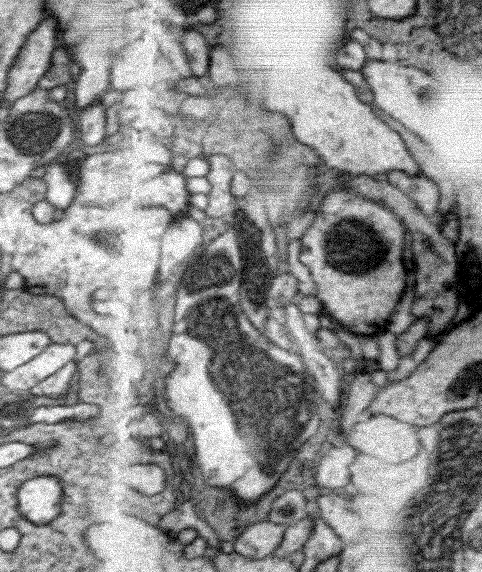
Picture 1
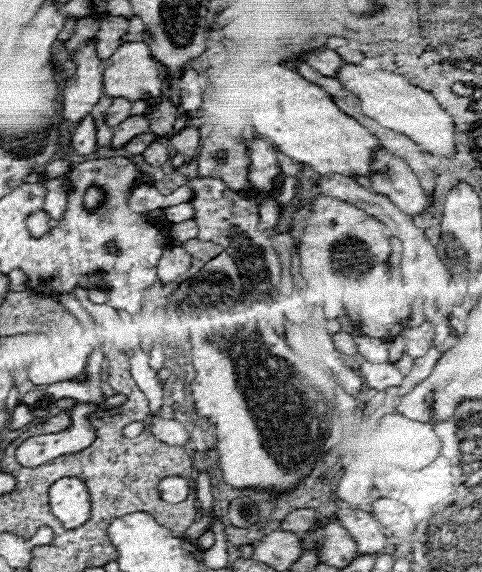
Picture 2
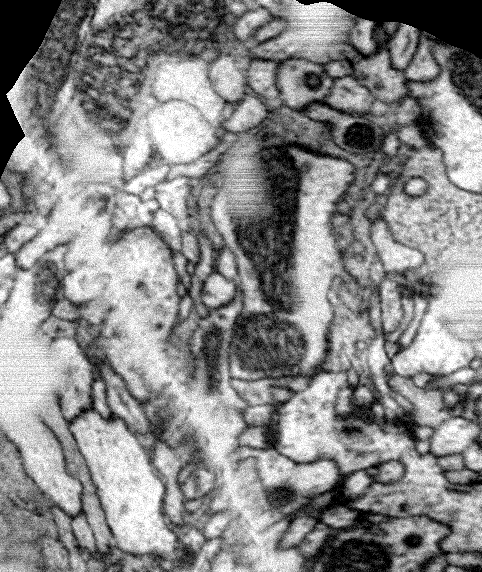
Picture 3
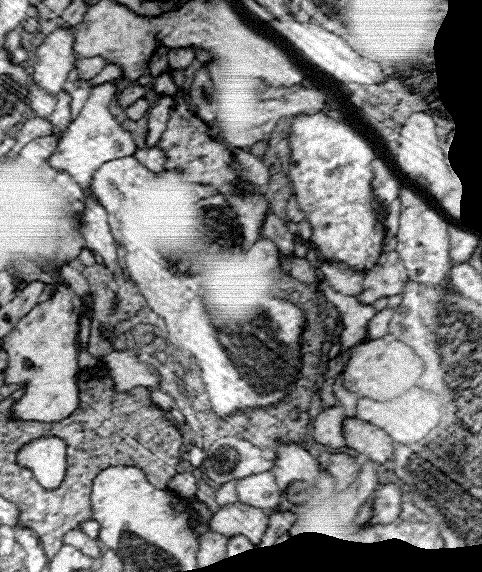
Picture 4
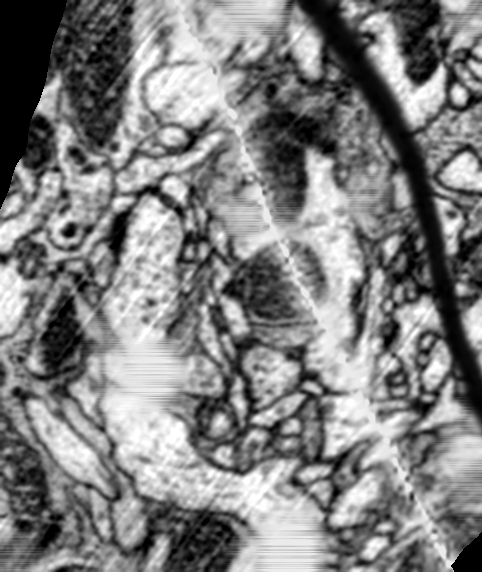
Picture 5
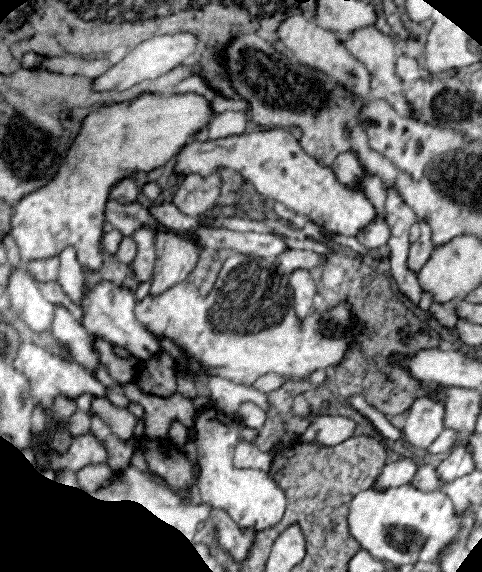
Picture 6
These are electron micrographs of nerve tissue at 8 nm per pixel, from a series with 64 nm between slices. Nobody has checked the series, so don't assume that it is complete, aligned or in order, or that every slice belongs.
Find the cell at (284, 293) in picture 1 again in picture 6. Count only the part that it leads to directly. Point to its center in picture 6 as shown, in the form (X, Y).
(304, 288)

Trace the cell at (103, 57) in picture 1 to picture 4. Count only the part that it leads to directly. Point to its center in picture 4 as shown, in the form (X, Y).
(53, 62)

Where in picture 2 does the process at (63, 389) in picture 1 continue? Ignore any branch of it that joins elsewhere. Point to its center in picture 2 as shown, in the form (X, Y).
(92, 391)

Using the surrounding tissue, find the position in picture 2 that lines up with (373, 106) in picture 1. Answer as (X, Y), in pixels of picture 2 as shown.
(360, 116)

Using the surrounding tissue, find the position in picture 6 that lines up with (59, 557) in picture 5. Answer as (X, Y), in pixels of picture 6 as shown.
(61, 16)

